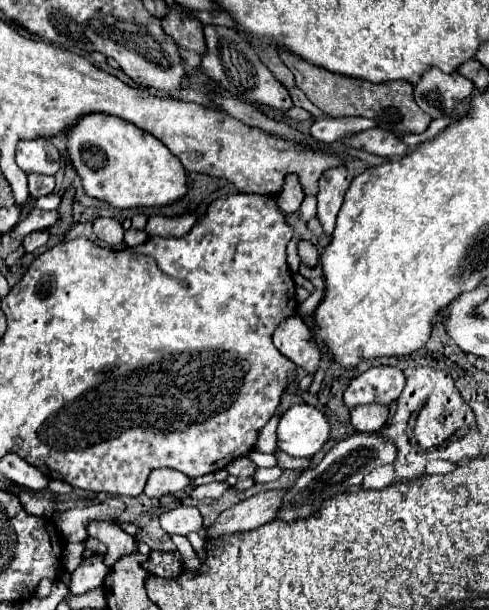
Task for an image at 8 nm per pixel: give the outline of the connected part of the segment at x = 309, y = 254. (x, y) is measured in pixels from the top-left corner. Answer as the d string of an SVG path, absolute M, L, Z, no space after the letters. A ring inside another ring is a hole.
M301 240L301 244L299 244L299 256L301 256L301 260L307 266L315 266L319 262L319 252L317 252L315 244L309 242L309 240Z

